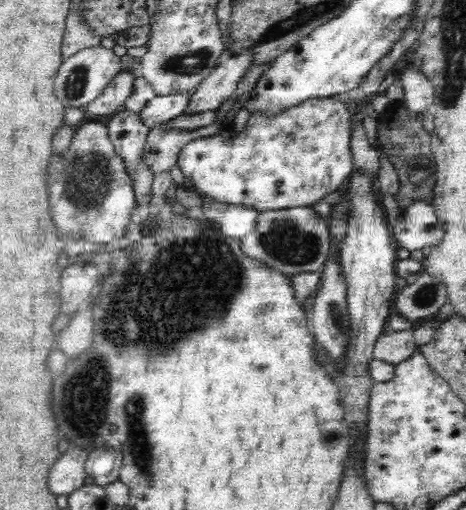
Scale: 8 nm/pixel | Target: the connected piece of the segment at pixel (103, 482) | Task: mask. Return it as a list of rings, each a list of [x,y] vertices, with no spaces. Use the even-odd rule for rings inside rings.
[[[97,448],[89,453],[85,469],[86,474],[94,479],[94,484],[106,487],[109,483],[119,479],[123,465],[120,452],[112,448]]]

